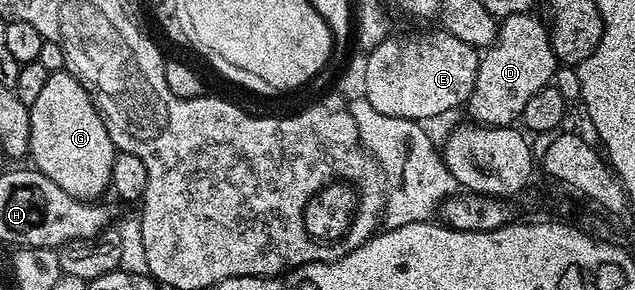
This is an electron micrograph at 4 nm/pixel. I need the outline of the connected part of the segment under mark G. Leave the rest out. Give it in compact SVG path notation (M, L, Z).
M62 71L50 73L39 99L29 106L29 122L31 123L31 135L29 136L28 156L33 157L32 168L39 170L51 183L63 187L67 195L71 195L76 201L96 202L110 188L111 167L115 150L111 135L107 135L107 127L103 123L101 114L93 103L90 90L86 89L72 73Z

